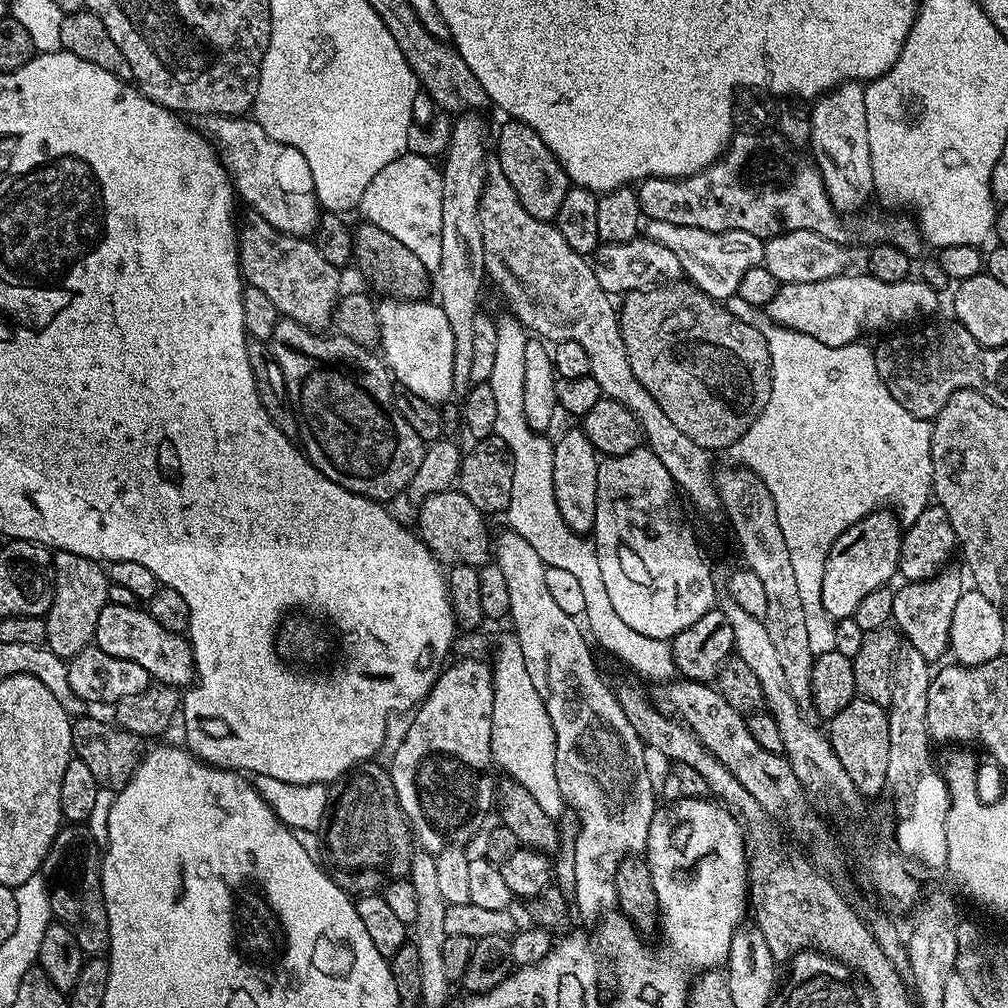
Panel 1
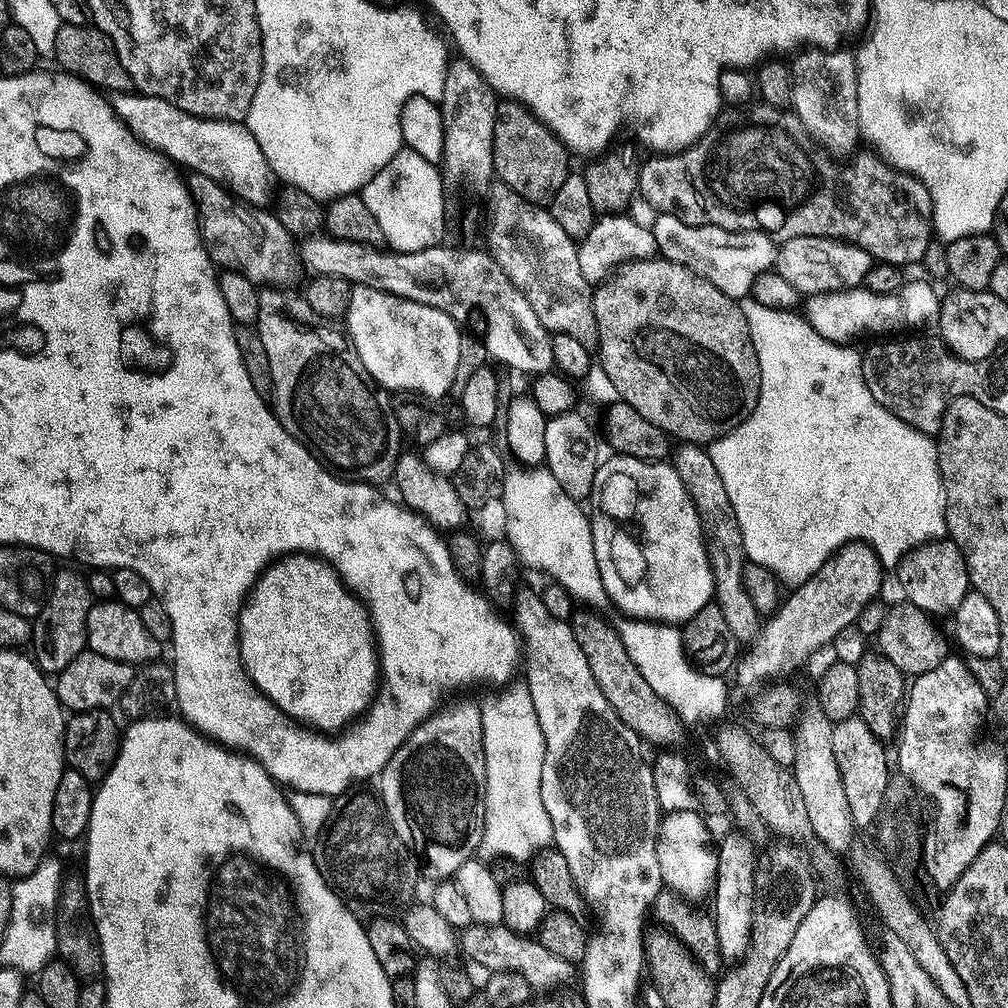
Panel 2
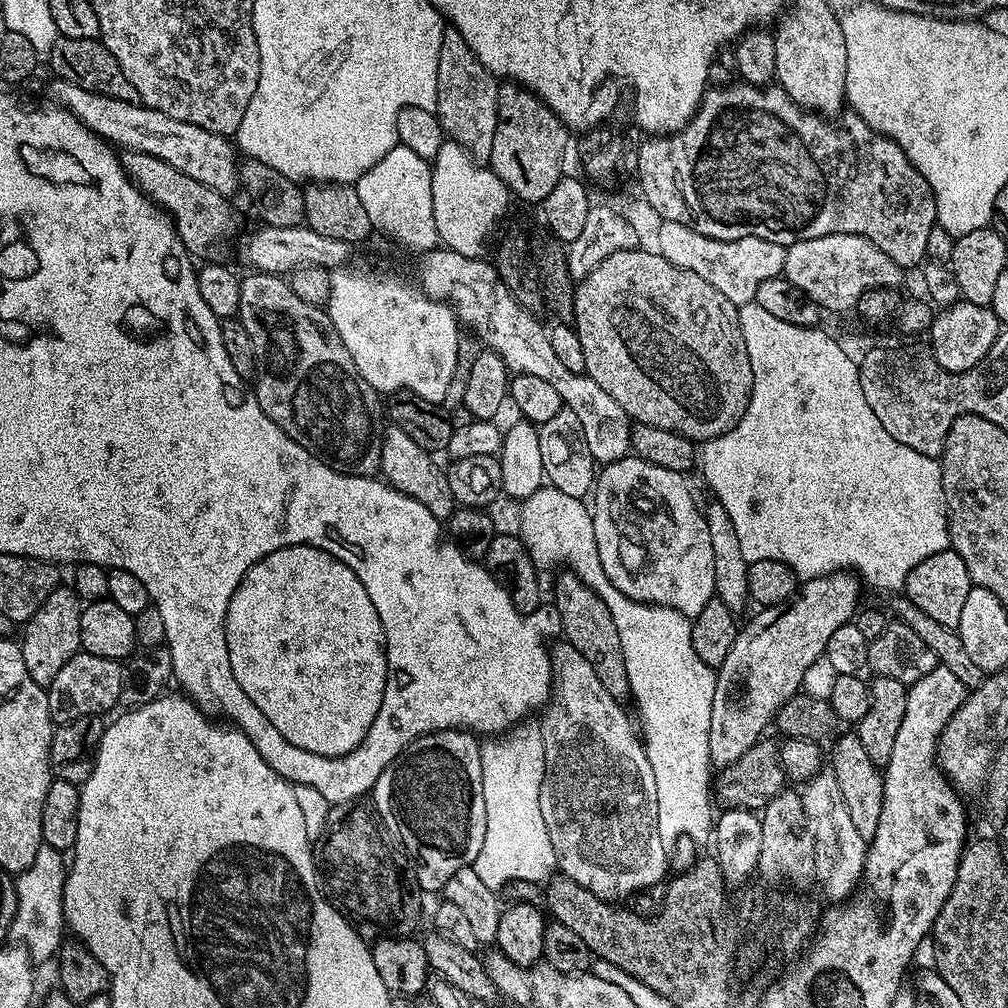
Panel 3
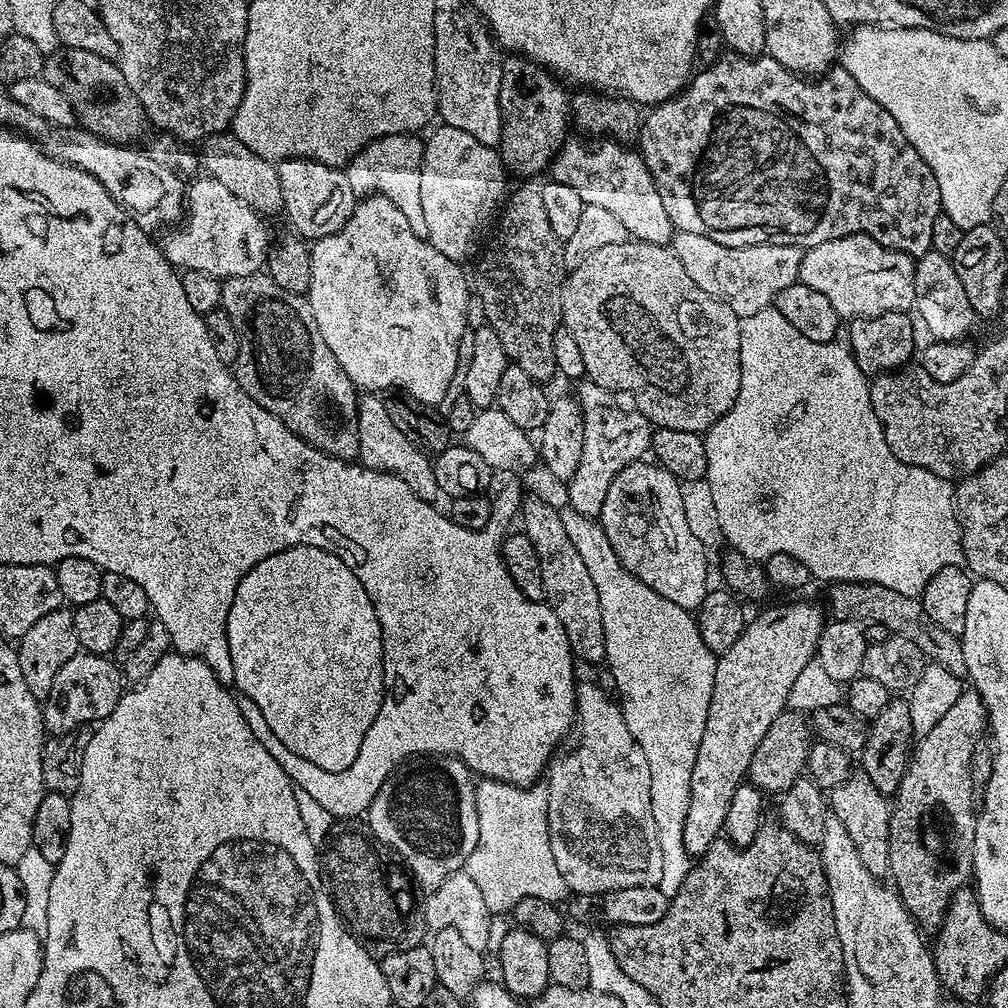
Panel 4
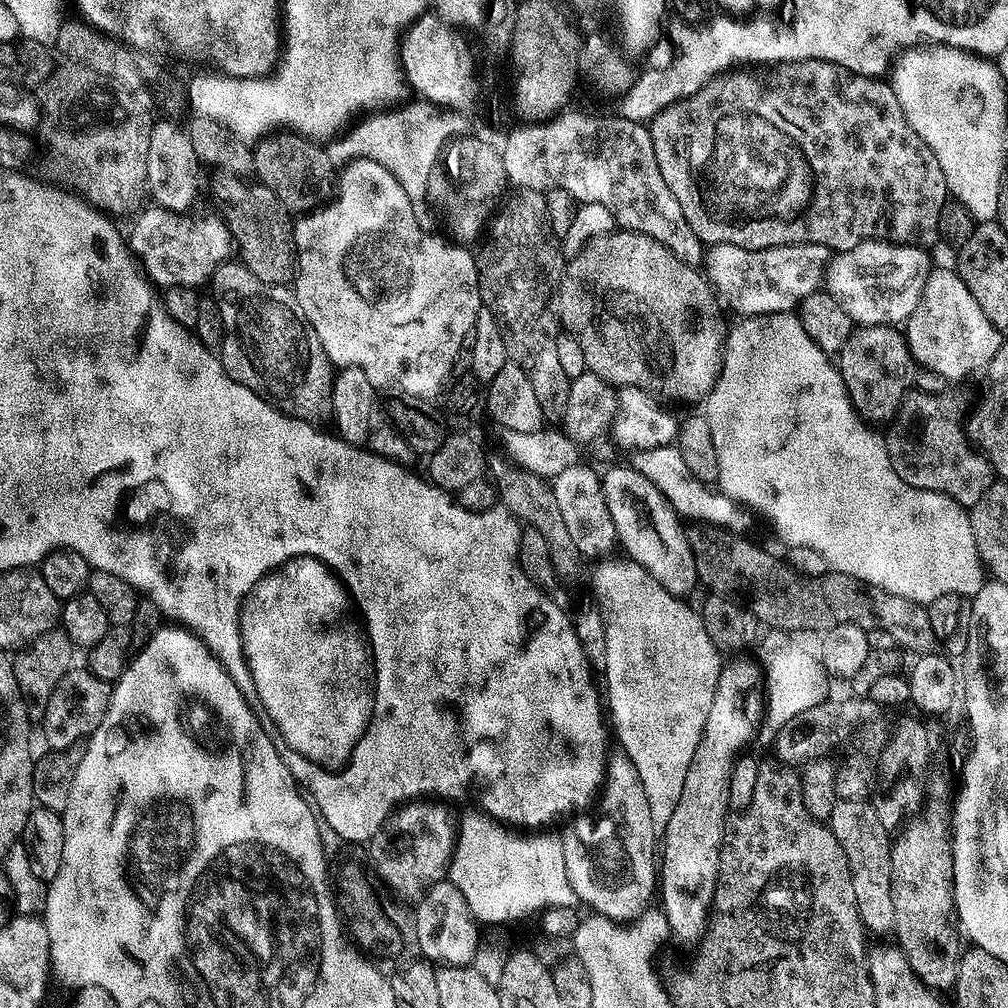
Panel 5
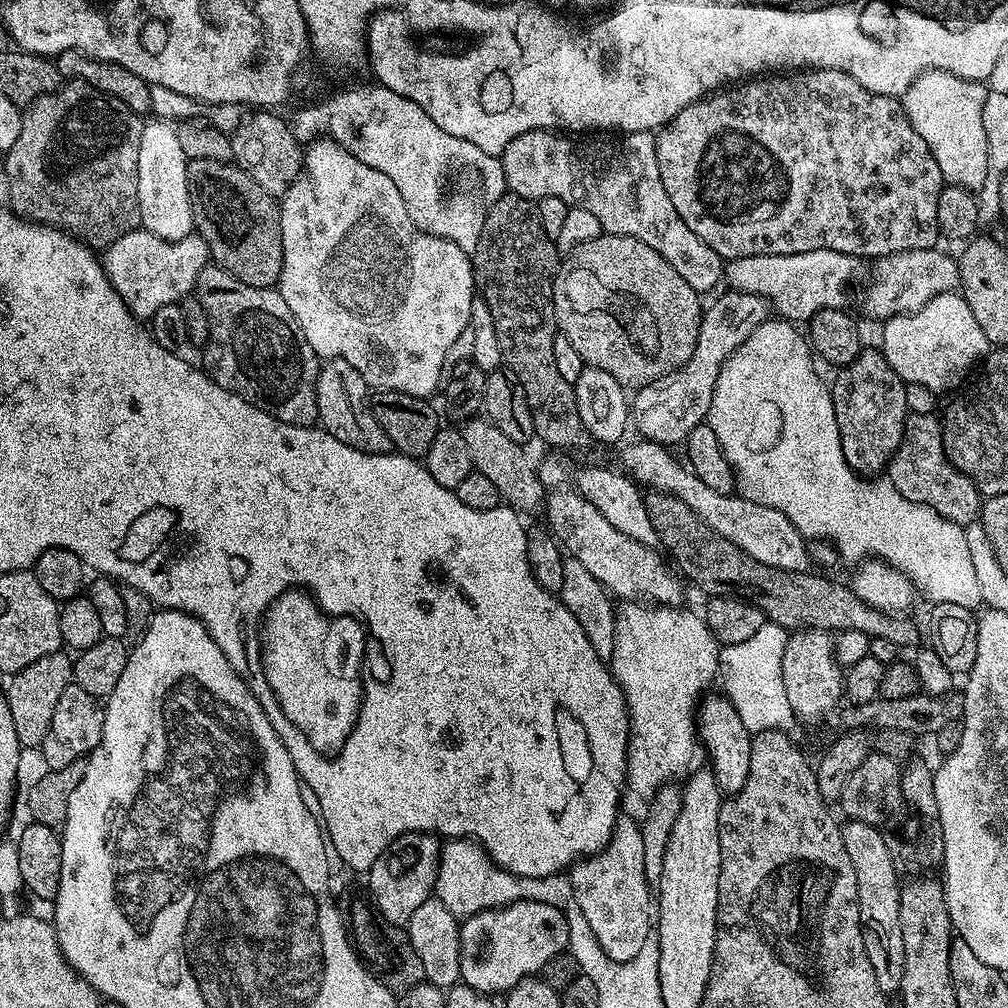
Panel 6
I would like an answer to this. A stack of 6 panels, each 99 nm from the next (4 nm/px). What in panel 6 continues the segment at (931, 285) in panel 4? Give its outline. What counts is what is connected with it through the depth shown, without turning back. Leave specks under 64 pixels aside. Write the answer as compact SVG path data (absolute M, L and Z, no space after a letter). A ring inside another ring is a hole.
M959 291L938 294L917 312L892 316L883 321L884 344L882 351L886 362L905 382L918 383L932 394L952 388L964 376L972 363L983 361L990 351L986 334L974 318L974 310Z

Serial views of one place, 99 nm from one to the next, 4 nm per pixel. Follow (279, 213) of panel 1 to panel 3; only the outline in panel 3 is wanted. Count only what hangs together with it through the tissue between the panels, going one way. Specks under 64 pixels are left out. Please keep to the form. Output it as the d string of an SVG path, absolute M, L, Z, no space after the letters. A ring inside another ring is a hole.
M52 78L48 84L48 92L59 107L73 112L90 131L109 145L121 144L121 149L150 154L174 166L174 170L182 170L182 174L194 178L194 182L202 182L202 186L210 186L210 190L223 196L231 197L232 191L235 188L237 190L238 152L229 137L210 134L210 130L202 130L202 126L194 126L190 122L178 122L178 118L170 118L139 102L131 104L125 100L82 90L82 86L59 78Z

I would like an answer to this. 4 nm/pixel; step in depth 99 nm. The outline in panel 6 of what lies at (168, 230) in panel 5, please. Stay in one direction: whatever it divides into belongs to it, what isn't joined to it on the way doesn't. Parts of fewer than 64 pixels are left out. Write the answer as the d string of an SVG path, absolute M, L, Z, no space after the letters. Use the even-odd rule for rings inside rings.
M140 226L118 237L114 243L103 249L102 263L104 273L110 278L117 294L123 298L124 304L136 317L145 318L144 316L154 315L159 308L172 303L175 305L189 295L196 287L196 279L200 271L209 267L210 257L206 242L199 234L191 234L181 240L163 240Z

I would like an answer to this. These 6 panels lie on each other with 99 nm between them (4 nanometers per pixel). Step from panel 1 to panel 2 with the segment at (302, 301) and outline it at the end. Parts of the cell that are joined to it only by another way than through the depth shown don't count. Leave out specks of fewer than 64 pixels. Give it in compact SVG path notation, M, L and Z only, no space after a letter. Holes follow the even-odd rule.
M193 175L190 191L196 201L200 234L208 245L208 257L217 269L237 272L257 286L288 286L302 269L298 259L298 244L283 228L276 214L268 210L259 216L255 207L232 195L224 185L205 176Z

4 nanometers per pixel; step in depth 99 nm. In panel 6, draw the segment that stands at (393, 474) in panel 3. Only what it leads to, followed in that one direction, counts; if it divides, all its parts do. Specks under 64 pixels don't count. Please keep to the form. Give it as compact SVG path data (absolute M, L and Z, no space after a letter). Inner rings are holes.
M328 358L321 363L320 373L316 376L316 401L319 427L338 438L338 442L346 442L346 446L354 446L363 452L393 451L390 438L386 438L386 430L378 426L378 418L374 418L372 413L368 383L358 370L354 370L354 366L350 366L350 362Z

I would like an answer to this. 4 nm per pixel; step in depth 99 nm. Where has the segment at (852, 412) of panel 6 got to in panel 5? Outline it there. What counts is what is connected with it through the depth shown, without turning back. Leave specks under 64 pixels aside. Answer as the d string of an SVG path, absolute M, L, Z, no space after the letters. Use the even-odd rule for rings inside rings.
M861 324L853 327L850 338L846 338L838 354L838 367L852 404L868 422L891 421L913 387L918 371L905 333L891 324Z

